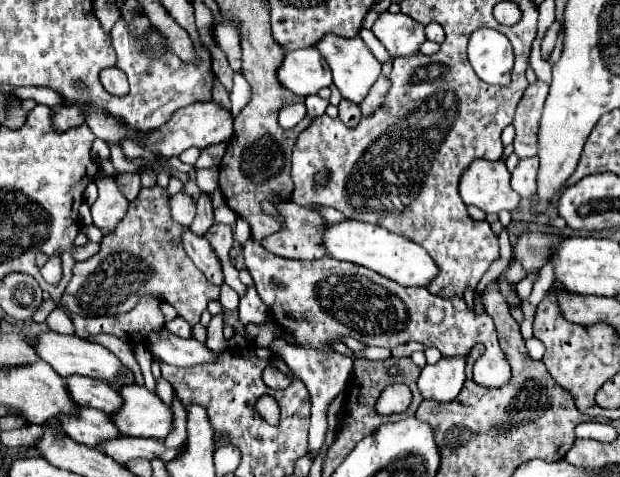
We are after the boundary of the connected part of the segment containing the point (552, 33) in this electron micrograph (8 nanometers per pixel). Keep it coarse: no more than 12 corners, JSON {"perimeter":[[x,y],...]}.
{"perimeter":[[555,19],[545,31],[541,41],[541,55],[545,59],[551,55],[561,23]]}

